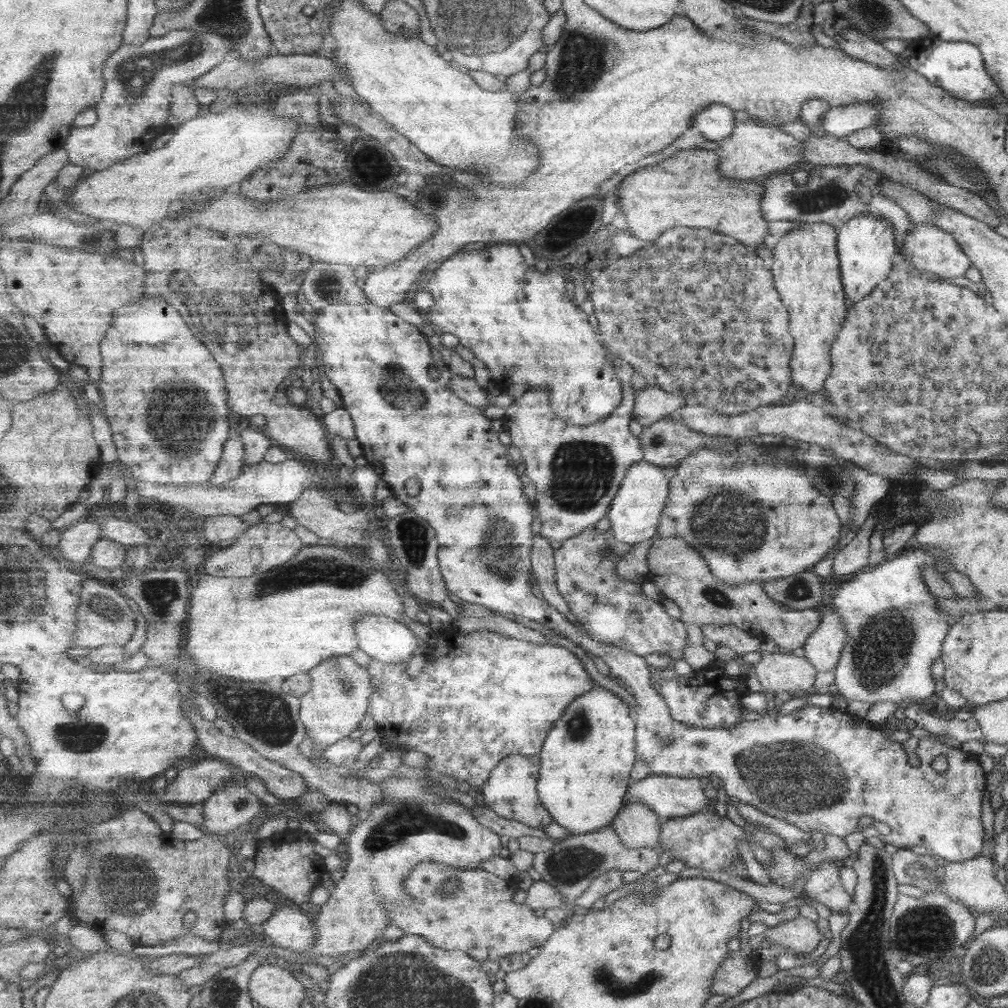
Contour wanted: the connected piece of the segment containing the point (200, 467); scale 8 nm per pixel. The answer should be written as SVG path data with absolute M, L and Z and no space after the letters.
M144 296L136 304L119 308L113 327L102 344L106 372L97 383L102 392L101 410L108 417L118 456L133 476L156 484L210 483L230 440L229 387L210 348L194 336L184 316L172 304Z

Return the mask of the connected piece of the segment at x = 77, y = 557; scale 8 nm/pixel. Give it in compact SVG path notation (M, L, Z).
M83 519L61 531L59 548L71 567L82 571L82 566L93 556L97 542L104 536L100 523Z

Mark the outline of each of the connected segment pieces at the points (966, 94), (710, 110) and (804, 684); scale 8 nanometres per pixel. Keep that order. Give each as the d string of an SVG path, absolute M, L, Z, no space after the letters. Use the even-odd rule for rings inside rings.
M931 33L928 37L920 39L918 50L910 54L906 60L899 55L900 62L908 68L922 73L932 84L942 87L954 98L966 102L978 102L992 98L994 92L1000 92L994 80L988 76L980 50L974 44L962 41L946 41Z
M712 103L695 116L693 128L702 132L707 140L718 143L732 134L734 125L734 111L723 104Z
M767 645L753 661L764 694L784 691L801 695L812 691L818 672L805 656L798 657Z

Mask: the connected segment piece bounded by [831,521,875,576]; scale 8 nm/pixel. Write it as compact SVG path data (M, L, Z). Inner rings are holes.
M873 521L864 523L850 543L846 544L836 555L831 555L834 556L832 568L837 575L852 574L868 565L869 538L874 524Z

